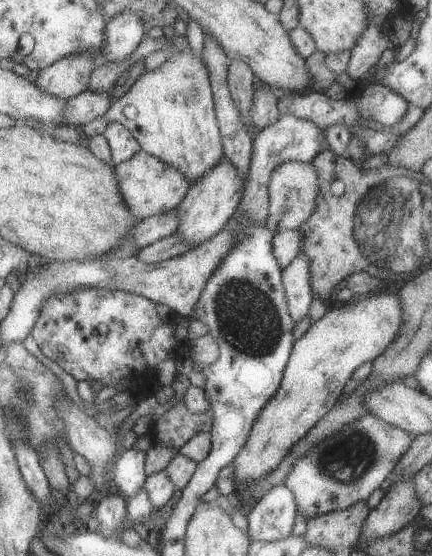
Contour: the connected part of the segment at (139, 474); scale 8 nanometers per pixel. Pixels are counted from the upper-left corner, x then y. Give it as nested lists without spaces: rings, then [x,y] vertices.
[[[133,446],[117,456],[117,463],[113,472],[114,490],[127,500],[140,492],[146,484],[145,474],[146,452]]]

